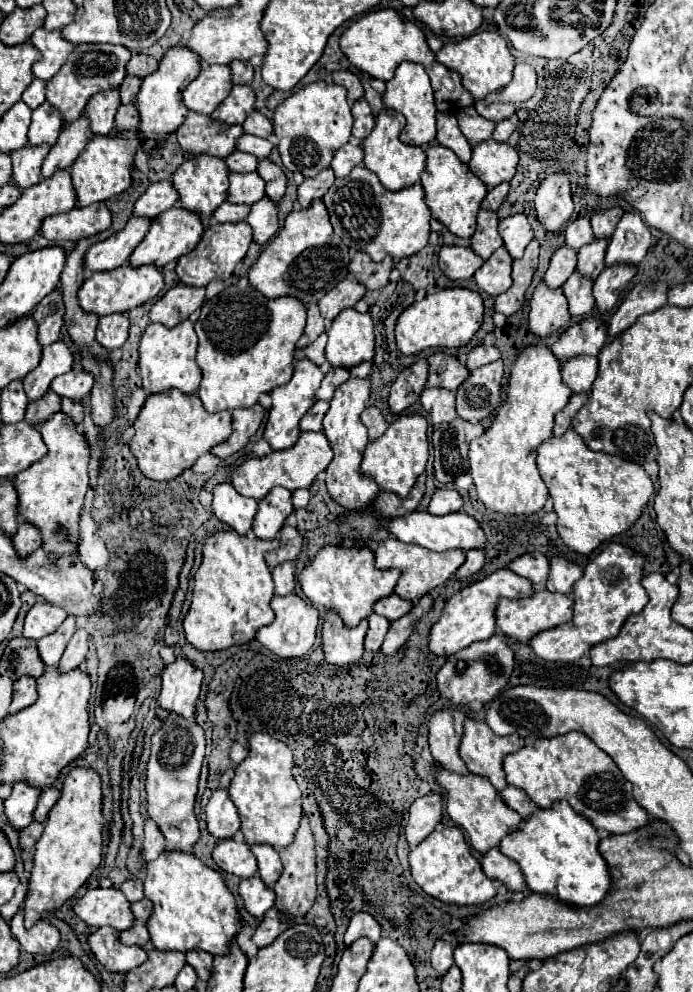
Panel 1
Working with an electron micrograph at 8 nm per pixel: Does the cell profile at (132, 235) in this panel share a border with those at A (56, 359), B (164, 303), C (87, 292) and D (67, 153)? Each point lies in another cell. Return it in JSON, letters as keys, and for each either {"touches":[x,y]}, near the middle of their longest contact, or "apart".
{"A":"apart","B":"apart","C":{"touches":[108,269]},"D":"apart"}

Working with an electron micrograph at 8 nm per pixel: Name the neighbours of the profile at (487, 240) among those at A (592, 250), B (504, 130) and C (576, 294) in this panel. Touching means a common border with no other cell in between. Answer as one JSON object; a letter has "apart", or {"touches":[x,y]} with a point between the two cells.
{"A":"apart","B":"apart","C":"apart"}

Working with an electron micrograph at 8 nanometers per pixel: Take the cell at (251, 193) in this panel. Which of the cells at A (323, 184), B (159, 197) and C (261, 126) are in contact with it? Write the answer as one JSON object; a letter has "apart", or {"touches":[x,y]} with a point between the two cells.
{"A":"apart","B":"apart","C":"apart"}

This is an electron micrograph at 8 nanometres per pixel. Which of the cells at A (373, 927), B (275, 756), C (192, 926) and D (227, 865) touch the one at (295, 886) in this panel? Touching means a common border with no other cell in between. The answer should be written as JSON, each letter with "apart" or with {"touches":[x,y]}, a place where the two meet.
{"A":"apart","B":{"touches":[286,847]},"C":"apart","D":"apart"}

